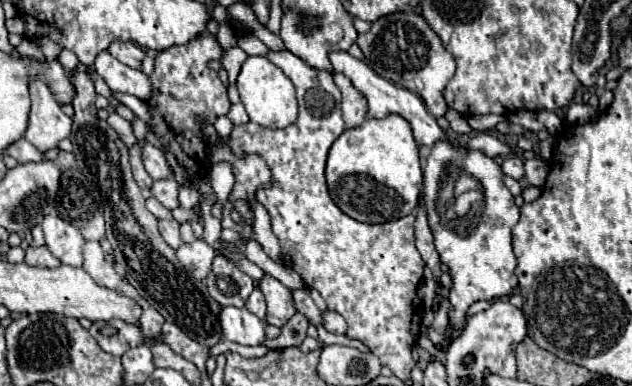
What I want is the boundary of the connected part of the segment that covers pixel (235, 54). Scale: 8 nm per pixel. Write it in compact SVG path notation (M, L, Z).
M232 48L232 50L224 52L224 56L222 56L222 66L224 66L224 70L228 72L230 84L236 84L238 72L240 72L240 68L242 68L242 64L244 64L246 58L248 58L248 54L246 54L244 50L240 50L240 48Z

